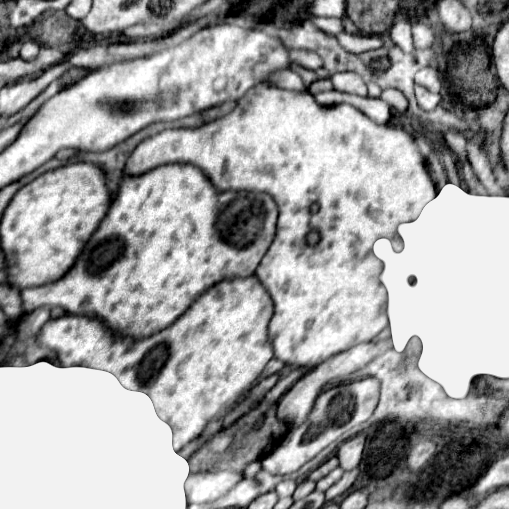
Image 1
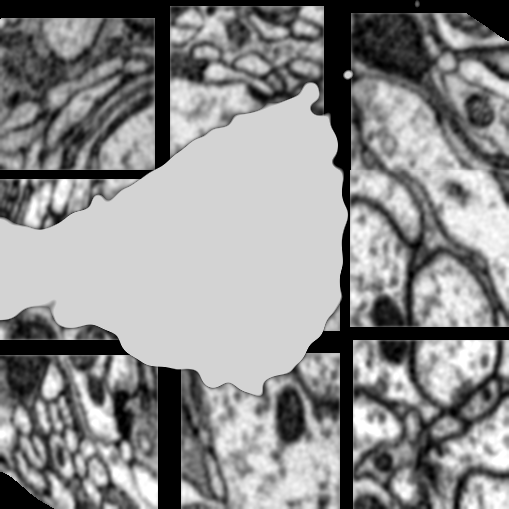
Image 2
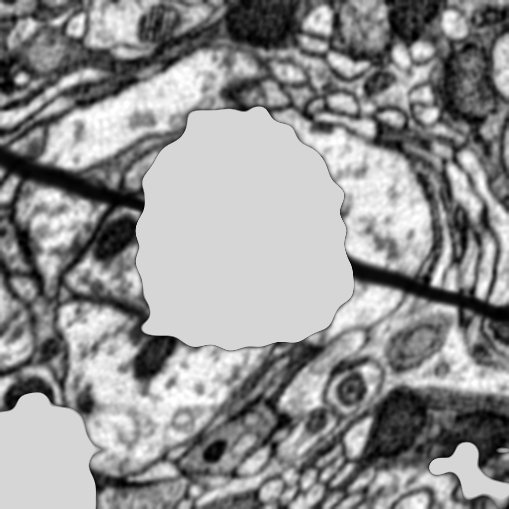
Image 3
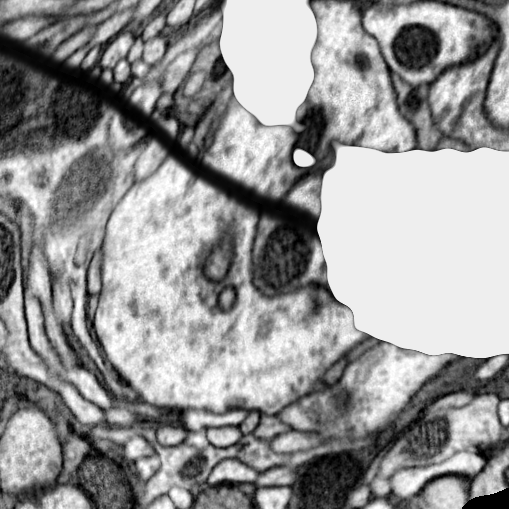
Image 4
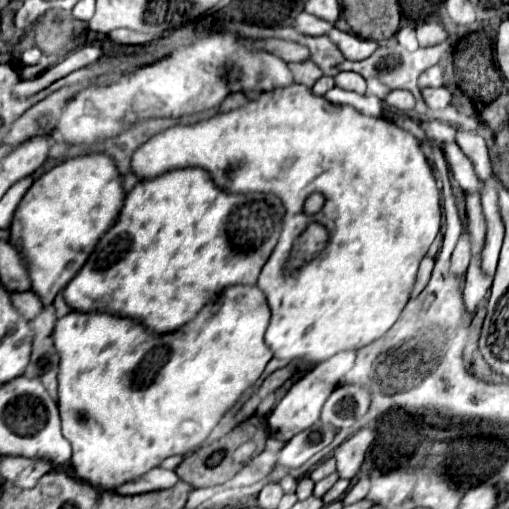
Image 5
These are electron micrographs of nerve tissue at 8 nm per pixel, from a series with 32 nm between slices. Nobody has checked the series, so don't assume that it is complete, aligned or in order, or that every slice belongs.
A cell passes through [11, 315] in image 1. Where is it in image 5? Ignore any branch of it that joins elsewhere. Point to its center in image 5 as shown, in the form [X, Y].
[29, 303]

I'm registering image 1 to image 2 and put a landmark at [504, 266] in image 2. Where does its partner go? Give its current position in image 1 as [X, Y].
[40, 143]

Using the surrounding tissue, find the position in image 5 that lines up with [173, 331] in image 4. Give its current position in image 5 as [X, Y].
[371, 192]

